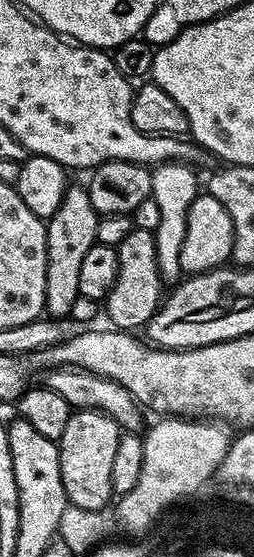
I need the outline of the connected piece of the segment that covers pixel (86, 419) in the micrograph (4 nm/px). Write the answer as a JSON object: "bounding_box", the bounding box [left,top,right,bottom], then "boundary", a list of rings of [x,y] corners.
{"bounding_box":[59,410,121,513],"boundary":[[[76,410],[71,416],[59,450],[60,477],[66,502],[79,511],[103,513],[112,506],[111,474],[119,455],[121,427],[112,416],[100,410]]]}

